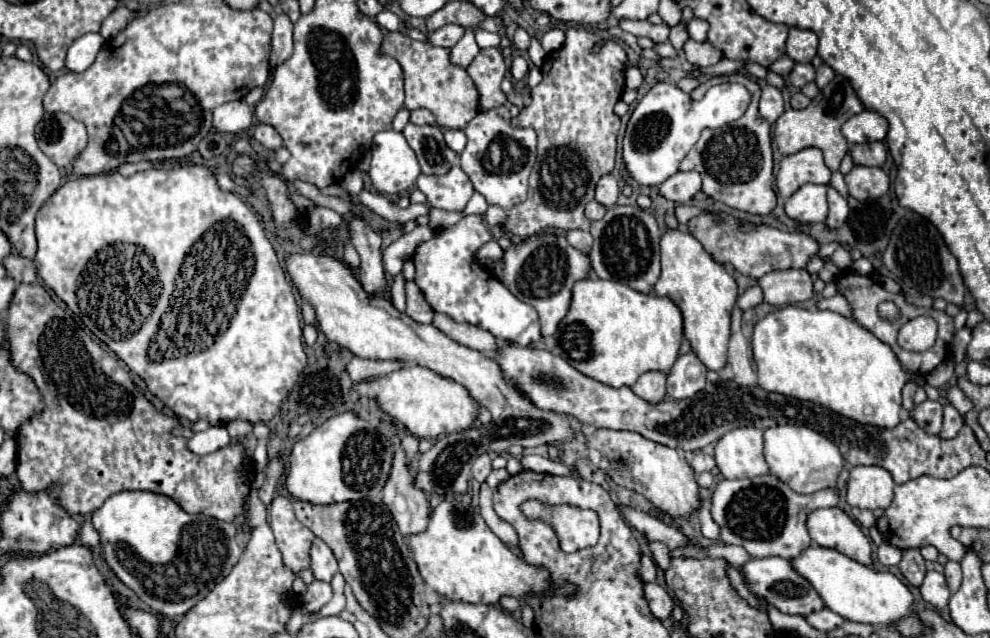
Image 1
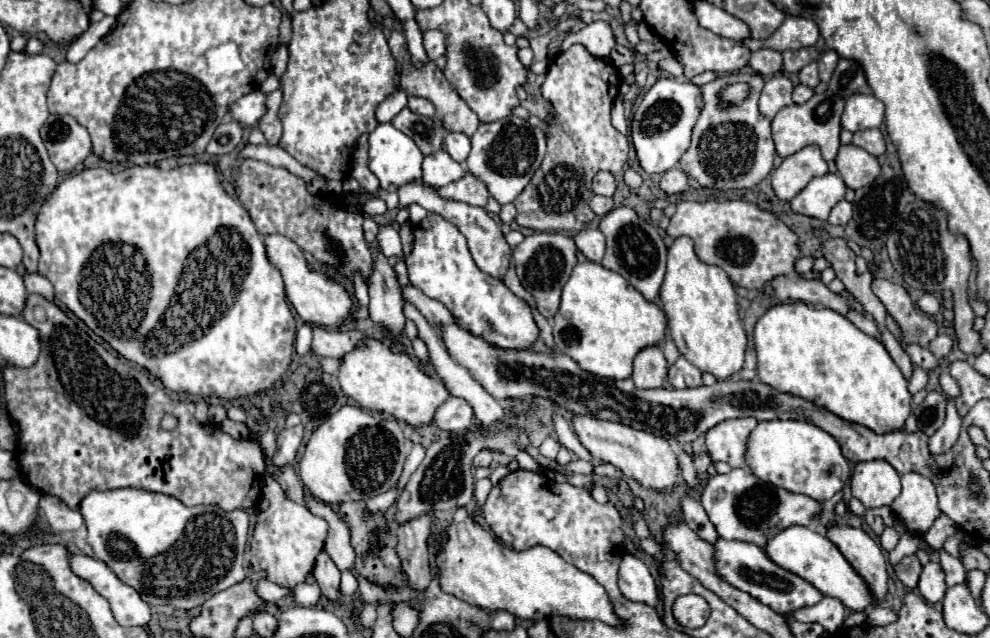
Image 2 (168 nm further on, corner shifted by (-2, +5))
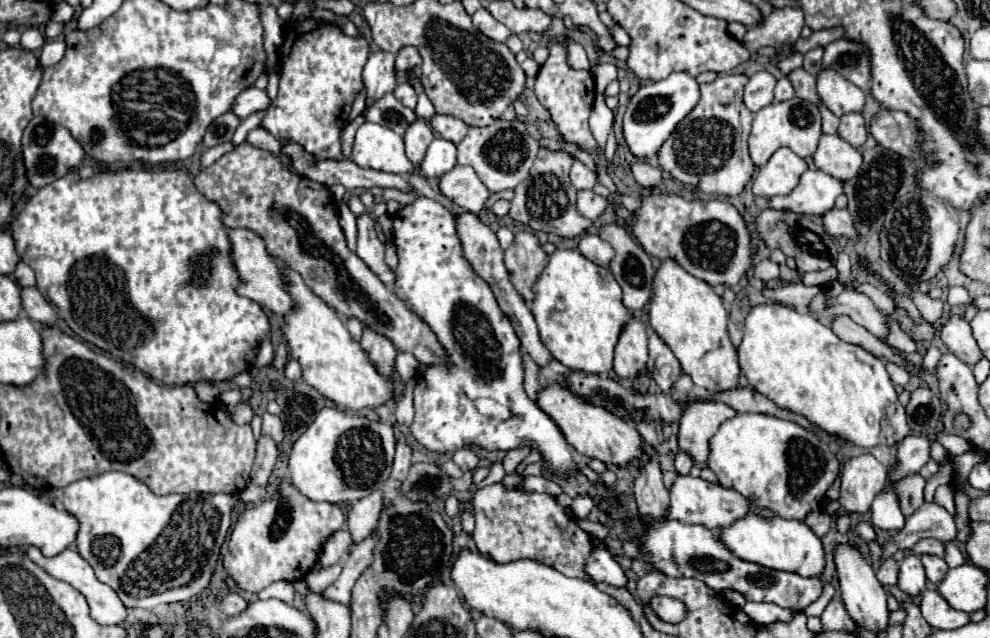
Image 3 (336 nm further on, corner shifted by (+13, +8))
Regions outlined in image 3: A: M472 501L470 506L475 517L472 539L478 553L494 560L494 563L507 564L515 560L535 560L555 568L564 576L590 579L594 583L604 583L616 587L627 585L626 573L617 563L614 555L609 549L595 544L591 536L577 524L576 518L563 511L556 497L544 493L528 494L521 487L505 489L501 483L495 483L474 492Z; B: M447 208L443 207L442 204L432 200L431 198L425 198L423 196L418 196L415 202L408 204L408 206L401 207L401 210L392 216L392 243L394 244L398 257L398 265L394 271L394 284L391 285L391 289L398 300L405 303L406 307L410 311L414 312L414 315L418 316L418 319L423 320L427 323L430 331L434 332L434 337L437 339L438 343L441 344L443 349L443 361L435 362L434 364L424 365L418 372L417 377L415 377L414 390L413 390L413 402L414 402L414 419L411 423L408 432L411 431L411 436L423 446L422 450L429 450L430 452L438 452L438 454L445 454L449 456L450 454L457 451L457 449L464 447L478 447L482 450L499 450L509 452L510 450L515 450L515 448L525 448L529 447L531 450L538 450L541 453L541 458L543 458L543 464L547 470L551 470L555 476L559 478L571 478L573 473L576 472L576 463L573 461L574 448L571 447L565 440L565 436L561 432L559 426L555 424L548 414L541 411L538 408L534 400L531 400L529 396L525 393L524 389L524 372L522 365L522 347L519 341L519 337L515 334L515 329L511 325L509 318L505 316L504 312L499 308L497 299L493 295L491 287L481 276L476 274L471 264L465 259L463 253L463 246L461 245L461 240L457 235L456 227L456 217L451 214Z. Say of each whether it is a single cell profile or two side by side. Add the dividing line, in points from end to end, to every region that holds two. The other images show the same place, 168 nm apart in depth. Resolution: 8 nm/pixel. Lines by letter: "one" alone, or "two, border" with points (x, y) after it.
A: two, border (594, 543), (584, 560), (583, 569), (588, 578)
B: one

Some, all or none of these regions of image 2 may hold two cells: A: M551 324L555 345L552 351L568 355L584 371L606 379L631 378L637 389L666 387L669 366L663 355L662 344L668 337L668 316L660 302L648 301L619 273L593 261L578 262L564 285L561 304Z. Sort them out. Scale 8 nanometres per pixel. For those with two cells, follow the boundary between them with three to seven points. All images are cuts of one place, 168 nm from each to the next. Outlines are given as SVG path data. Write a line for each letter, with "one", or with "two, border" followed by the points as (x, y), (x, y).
A: two, border (661, 345), (648, 346), (633, 359), (631, 377)

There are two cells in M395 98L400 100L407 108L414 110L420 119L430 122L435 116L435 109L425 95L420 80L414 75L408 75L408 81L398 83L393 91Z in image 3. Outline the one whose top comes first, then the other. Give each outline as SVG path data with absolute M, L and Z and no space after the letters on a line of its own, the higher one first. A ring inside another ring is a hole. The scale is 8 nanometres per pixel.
M410 74L408 75L408 82L414 86L418 95L416 108L414 108L415 114L418 116L418 118L430 122L431 119L433 119L433 116L435 116L436 112L433 104L430 103L429 98L427 98L425 95L425 91L424 88L422 88L420 80L414 74Z
M408 81L398 83L397 88L395 88L392 94L394 94L395 98L400 100L407 108L411 108L411 110L416 108L418 95L414 86Z

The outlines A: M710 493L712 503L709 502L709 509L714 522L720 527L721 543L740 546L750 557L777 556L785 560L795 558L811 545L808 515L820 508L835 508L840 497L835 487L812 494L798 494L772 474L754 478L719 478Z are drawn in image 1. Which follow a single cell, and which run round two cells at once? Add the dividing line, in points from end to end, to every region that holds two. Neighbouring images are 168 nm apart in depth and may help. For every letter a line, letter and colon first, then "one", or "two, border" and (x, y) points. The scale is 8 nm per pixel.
A: one

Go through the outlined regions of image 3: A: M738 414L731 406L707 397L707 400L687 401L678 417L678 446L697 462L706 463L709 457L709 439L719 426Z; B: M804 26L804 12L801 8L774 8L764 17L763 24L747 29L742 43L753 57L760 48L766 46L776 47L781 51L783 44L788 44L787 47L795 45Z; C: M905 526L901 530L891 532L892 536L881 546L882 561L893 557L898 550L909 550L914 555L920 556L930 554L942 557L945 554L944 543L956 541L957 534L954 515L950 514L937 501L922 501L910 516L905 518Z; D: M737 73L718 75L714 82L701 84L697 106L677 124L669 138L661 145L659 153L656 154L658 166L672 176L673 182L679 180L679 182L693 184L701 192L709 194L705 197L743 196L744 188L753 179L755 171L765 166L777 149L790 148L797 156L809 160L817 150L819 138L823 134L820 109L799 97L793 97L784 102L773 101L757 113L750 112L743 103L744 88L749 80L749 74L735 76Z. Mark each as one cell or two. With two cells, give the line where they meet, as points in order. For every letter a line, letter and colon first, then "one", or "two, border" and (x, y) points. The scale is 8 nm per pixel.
A: one
B: one
C: two, border (943, 543), (933, 537), (922, 537), (911, 548), (911, 551)
D: two, border (754, 113), (747, 138), (747, 150), (752, 163), (757, 168)

